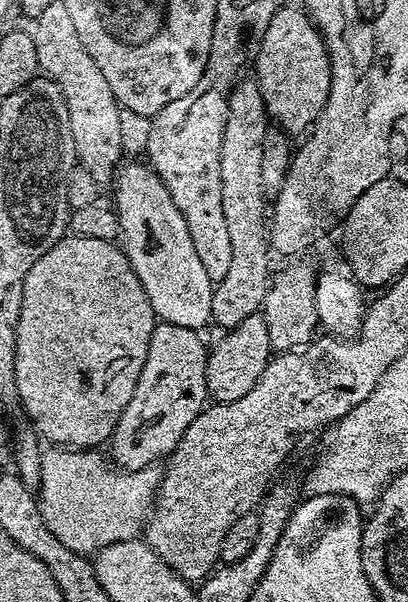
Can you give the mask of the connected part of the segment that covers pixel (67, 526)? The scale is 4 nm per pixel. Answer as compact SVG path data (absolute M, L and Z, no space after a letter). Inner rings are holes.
M76 449L66 453L48 454L43 460L43 481L49 485L49 499L51 495L50 526L60 536L67 535L65 546L68 551L75 551L84 557L101 550L102 547L108 547L117 541L134 539L140 534L161 478L158 466L152 465L140 471L121 471L109 462L106 454L98 455L99 453L95 449Z

